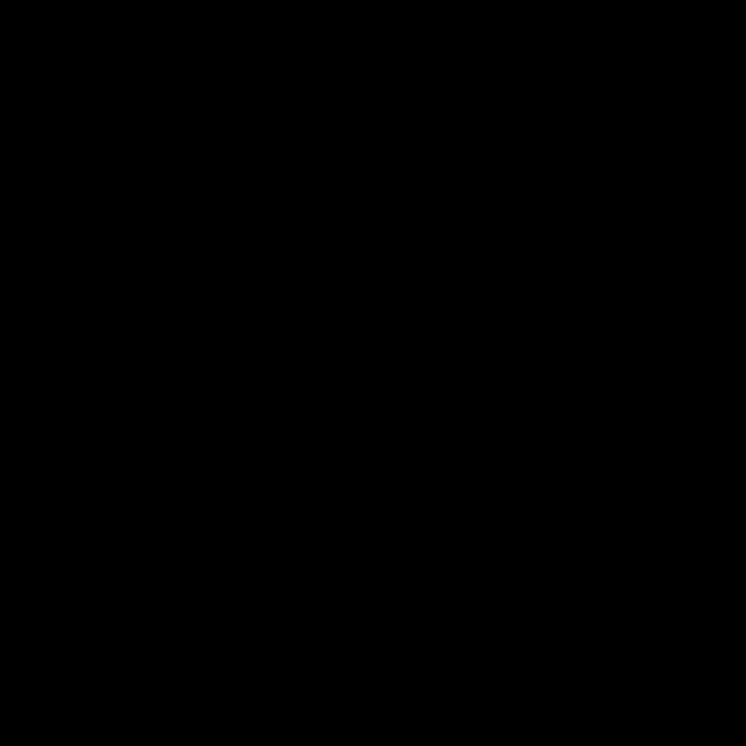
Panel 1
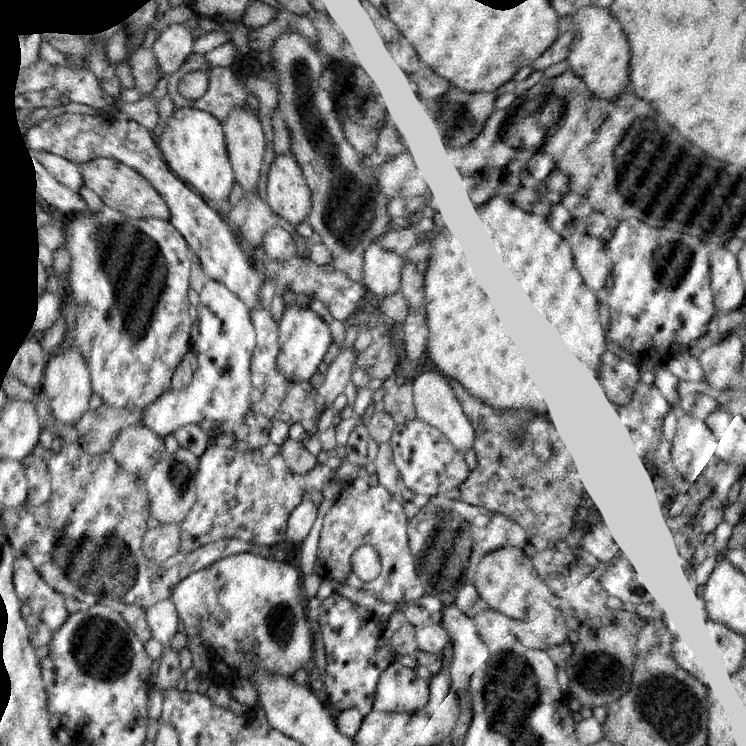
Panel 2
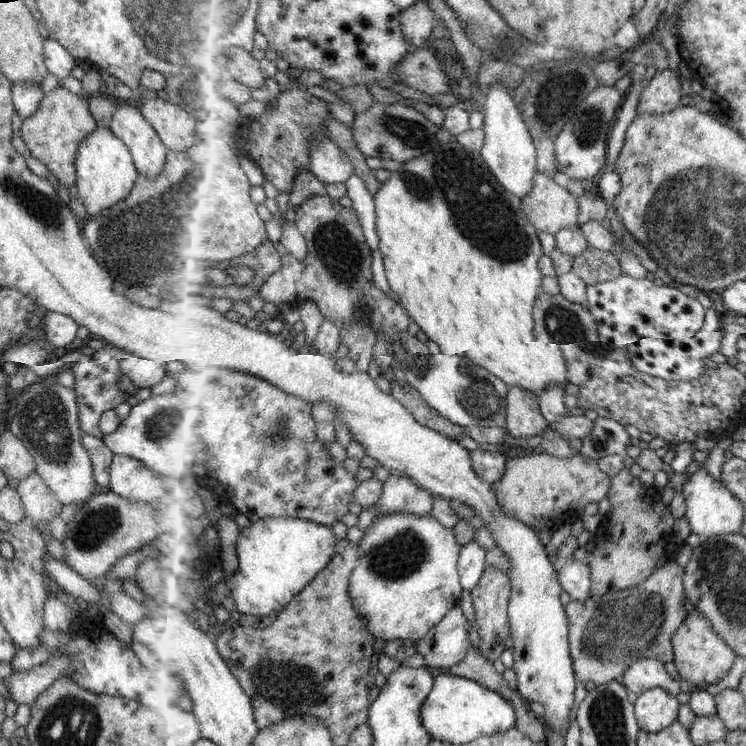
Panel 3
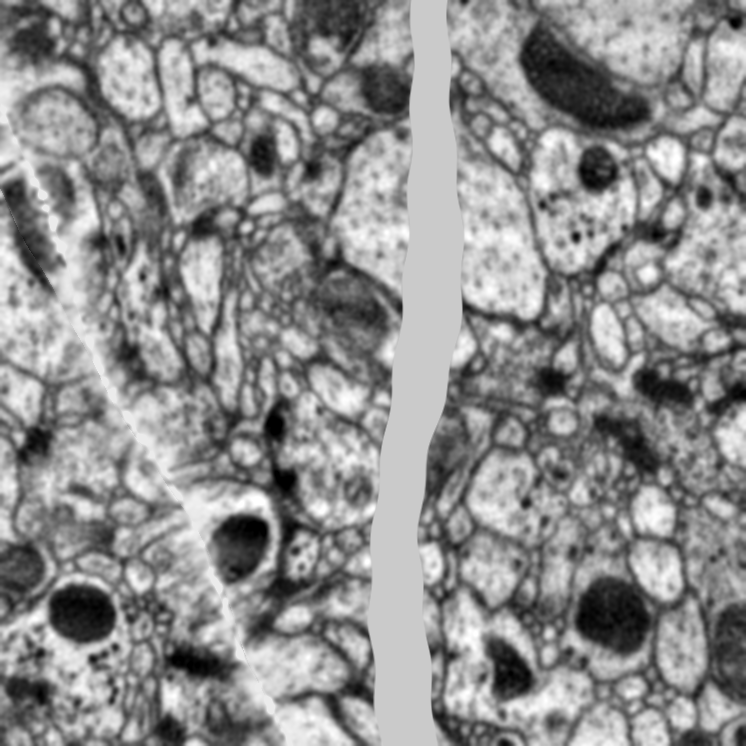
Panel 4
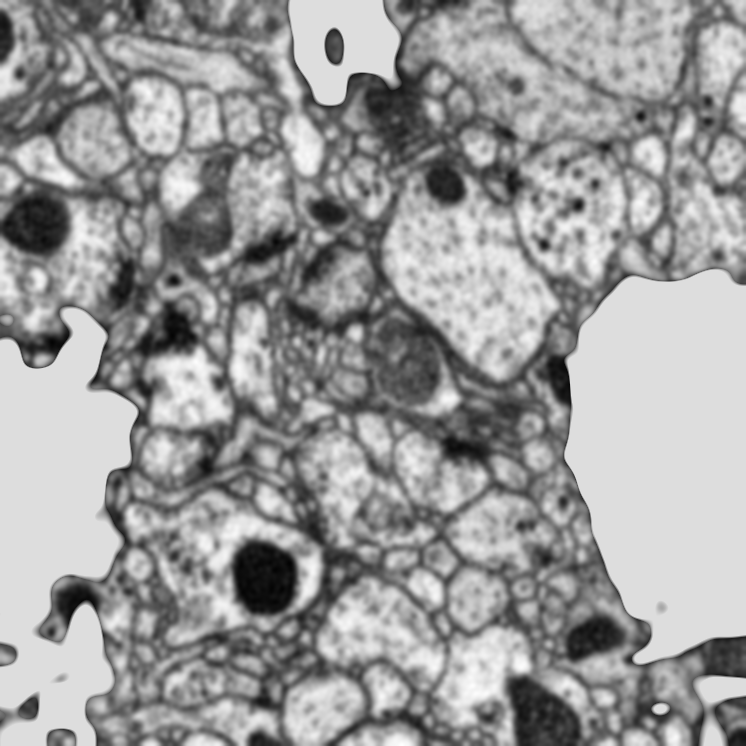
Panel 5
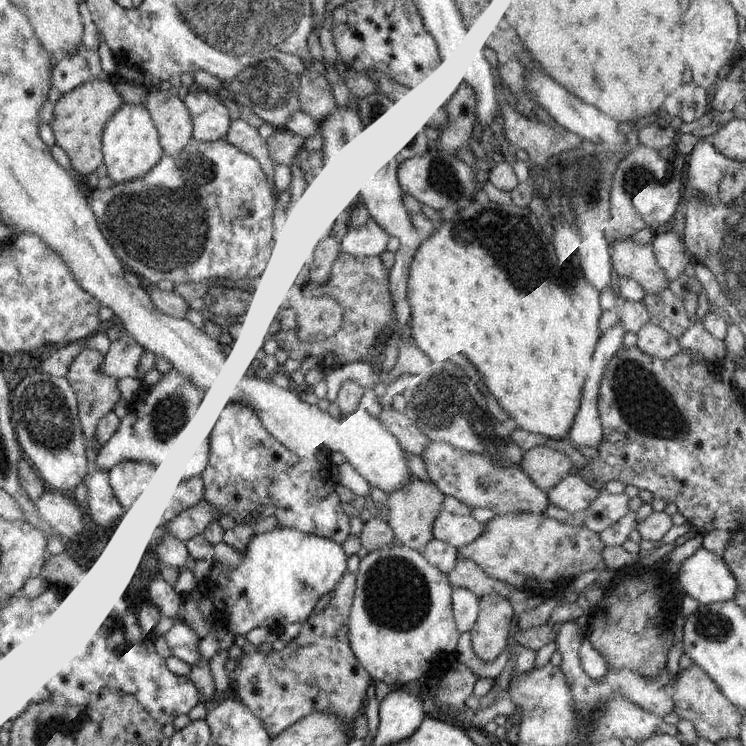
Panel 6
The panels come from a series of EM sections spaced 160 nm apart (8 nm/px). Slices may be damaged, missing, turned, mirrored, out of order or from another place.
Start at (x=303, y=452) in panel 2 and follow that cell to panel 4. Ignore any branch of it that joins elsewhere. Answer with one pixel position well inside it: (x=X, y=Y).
(x=199, y=349)

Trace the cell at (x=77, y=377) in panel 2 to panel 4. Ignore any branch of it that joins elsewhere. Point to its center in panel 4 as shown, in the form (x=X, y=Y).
(x=23, y=394)

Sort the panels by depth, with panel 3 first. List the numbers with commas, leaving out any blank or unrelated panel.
3, 6, 5, 4, 2

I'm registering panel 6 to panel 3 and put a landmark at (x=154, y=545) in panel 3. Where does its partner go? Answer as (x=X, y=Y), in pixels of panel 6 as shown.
(x=162, y=566)

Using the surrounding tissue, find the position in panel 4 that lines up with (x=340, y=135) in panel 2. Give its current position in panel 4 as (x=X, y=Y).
(x=257, y=32)

